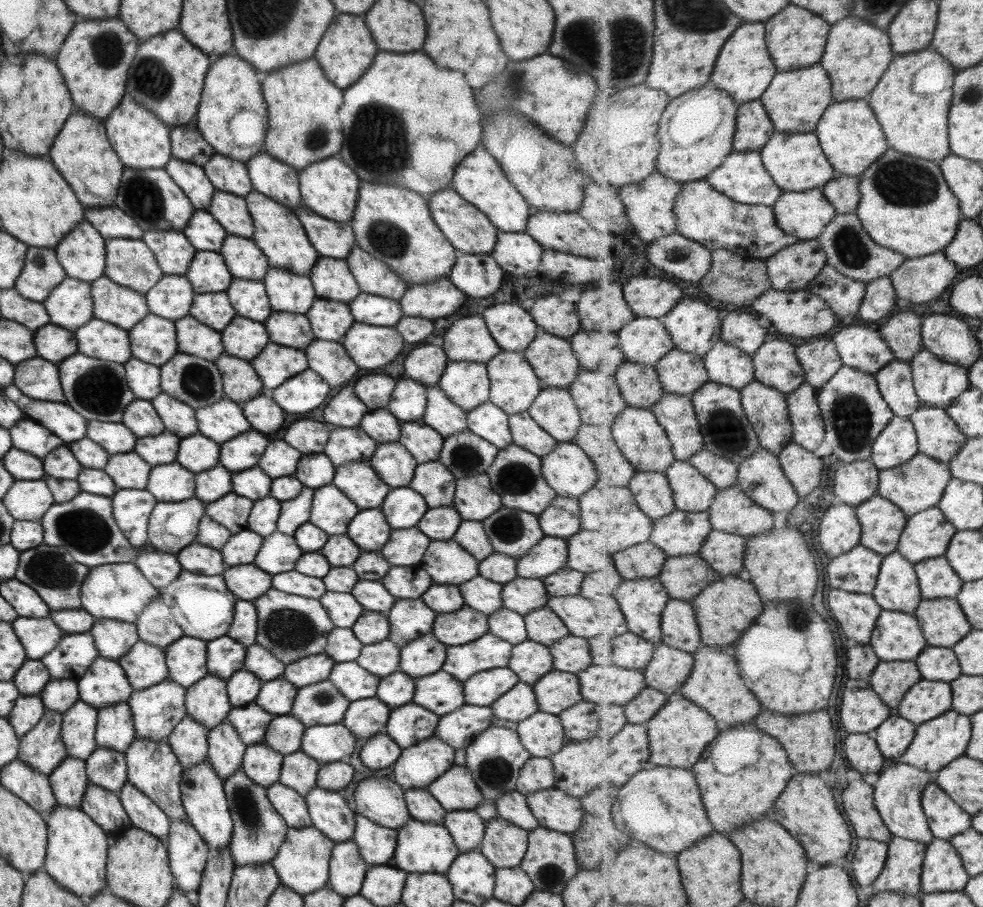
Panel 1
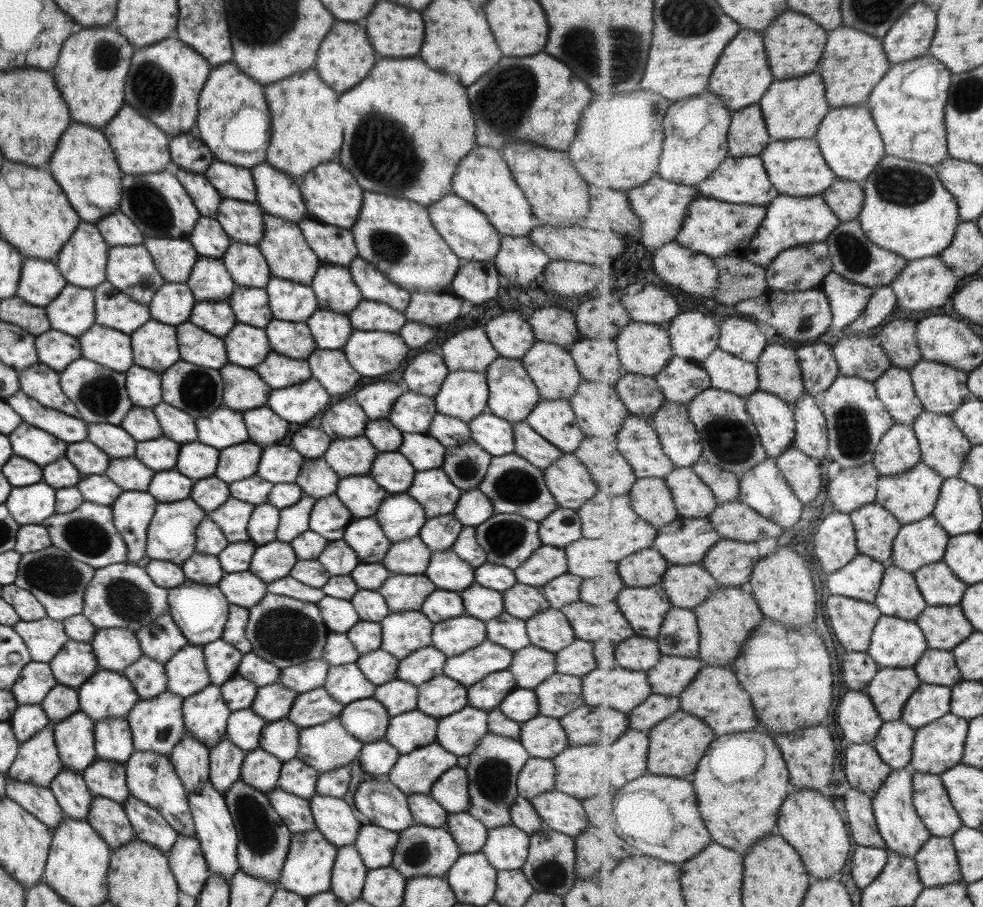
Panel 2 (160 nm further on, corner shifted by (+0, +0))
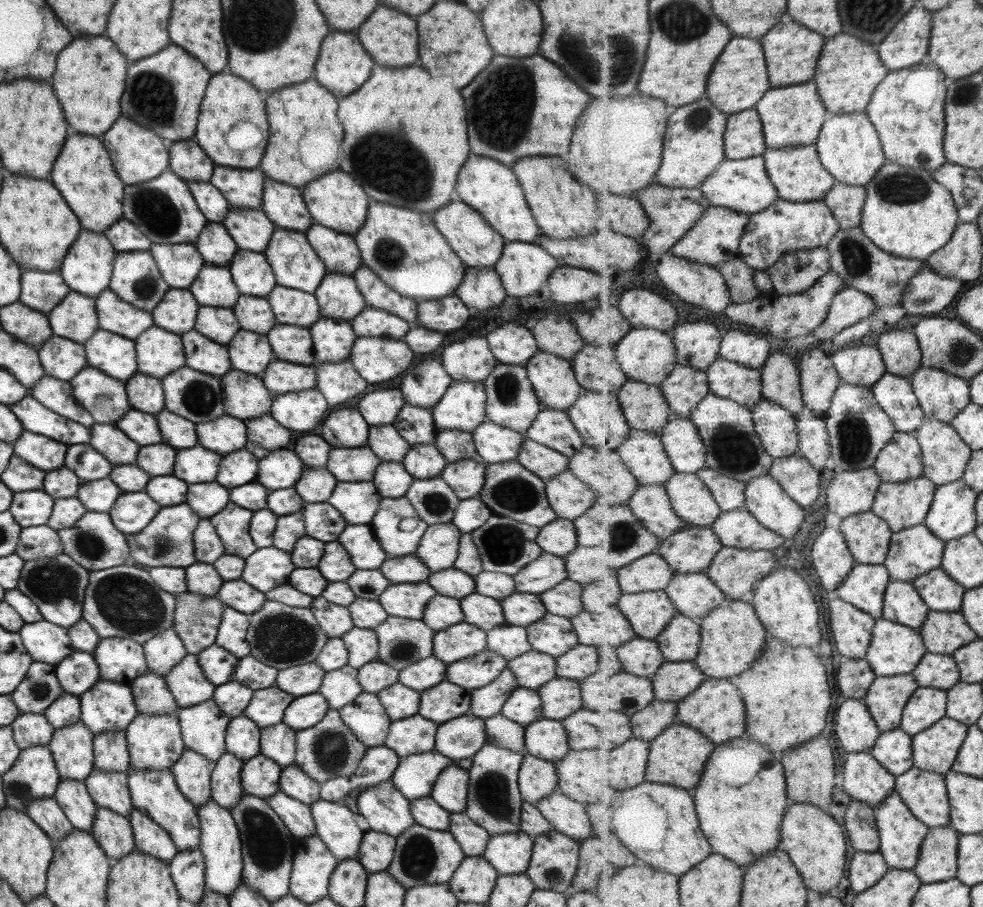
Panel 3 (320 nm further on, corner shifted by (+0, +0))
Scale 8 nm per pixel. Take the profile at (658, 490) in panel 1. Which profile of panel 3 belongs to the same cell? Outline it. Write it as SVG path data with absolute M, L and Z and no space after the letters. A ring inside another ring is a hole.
M640 485L629 505L635 516L646 525L647 530L655 533L661 542L687 525L675 512L664 485Z

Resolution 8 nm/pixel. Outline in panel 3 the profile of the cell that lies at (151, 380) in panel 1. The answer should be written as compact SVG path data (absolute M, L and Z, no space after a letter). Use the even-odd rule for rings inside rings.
M135 373L124 382L130 408L155 415L163 411L164 396L159 379Z

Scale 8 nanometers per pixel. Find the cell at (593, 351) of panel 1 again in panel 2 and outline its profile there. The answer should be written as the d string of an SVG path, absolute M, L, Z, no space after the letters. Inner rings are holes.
M580 338L569 348L570 357L574 360L577 372L582 381L596 382L597 384L616 385L624 373L622 361L620 360L618 345L615 340L609 339L609 342L603 340L594 340L589 338Z

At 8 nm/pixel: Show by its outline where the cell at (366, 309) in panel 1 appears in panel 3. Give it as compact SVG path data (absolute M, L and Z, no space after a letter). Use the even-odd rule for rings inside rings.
M368 306L355 318L352 318L349 323L356 337L373 336L402 340L405 333L411 328L407 322L401 320L398 316Z

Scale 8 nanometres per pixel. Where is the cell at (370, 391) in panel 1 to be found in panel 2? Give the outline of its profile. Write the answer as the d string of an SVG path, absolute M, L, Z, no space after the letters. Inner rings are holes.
M373 382L355 390L355 402L361 407L367 420L387 419L392 406L404 390L393 382Z

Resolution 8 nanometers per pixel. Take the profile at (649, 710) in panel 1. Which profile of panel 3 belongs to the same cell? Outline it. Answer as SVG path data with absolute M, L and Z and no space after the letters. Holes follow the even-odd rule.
M655 699L647 708L631 717L633 736L652 741L677 722L678 703Z

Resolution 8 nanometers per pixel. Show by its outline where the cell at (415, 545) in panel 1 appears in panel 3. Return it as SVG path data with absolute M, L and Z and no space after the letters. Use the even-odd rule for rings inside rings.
M415 554L399 559L387 558L379 570L390 584L423 583L431 574Z

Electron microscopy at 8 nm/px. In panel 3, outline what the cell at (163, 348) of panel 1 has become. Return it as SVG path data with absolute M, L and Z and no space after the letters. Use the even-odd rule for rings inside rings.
M151 325L134 341L136 372L161 380L170 372L185 366L185 355L179 335Z

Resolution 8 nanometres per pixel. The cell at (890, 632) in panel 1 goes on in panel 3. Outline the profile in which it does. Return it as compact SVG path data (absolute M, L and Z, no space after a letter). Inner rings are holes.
M883 617L876 620L866 659L877 676L909 675L927 653L920 632Z

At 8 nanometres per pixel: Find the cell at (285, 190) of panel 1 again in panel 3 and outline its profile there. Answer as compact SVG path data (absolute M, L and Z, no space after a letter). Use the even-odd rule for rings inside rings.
M264 179L260 210L275 228L304 233L314 223L302 200L301 189Z

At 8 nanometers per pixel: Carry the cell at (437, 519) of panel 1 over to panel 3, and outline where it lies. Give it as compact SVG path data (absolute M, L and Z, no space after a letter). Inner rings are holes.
M452 523L432 524L421 536L414 553L415 557L425 564L430 573L447 571L453 567L457 559L461 535Z

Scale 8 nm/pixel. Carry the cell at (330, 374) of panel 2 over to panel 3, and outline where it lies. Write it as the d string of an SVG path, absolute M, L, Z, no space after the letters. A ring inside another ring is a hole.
M351 361L326 362L313 366L316 372L316 390L329 406L355 402L367 392L367 383L355 372Z

